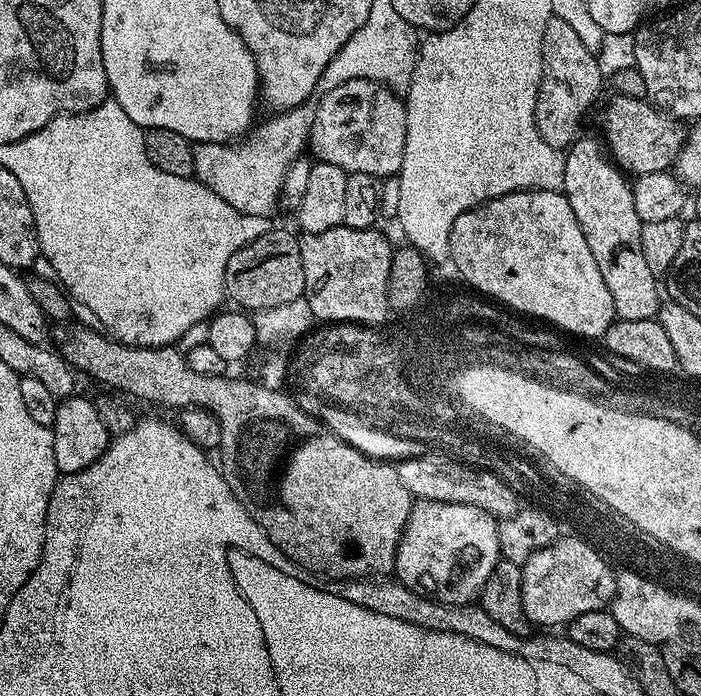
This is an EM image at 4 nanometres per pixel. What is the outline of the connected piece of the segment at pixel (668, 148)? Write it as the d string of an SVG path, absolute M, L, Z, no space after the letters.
M613 95L611 99L604 112L604 136L602 135L611 159L633 177L669 171L684 149L685 125L647 99L618 95Z

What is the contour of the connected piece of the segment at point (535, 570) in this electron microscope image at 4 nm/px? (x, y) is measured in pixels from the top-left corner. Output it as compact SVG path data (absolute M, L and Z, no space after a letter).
M564 534L561 535L560 539L556 540L550 546L546 546L542 550L538 550L534 554L530 554L530 558L521 567L520 573L522 574L522 610L526 614L529 625L536 626L536 624L545 624L545 629L552 630L555 624L560 626L566 626L574 618L578 618L578 614L586 614L590 610L598 610L599 608L607 609L611 605L612 599L616 596L616 587L612 584L612 576L610 575L610 566L608 565L607 559L587 539L581 538L576 534Z

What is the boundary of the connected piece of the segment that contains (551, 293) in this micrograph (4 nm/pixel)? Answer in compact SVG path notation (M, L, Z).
M563 191L511 192L466 210L466 214L458 214L450 230L448 255L458 264L461 278L468 288L517 314L535 318L557 330L600 338L617 319L614 298L610 298L610 289L606 282L602 282L598 262L594 262L590 246L586 246L586 234L582 234L578 218L574 218L574 210L570 210L570 202Z

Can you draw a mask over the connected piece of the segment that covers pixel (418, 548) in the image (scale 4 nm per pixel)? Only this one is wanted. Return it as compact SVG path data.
M421 500L413 503L412 513L404 527L400 544L396 547L394 576L399 583L420 596L438 600L441 604L468 606L479 597L486 578L490 578L490 570L494 570L499 559L497 517L478 506Z

